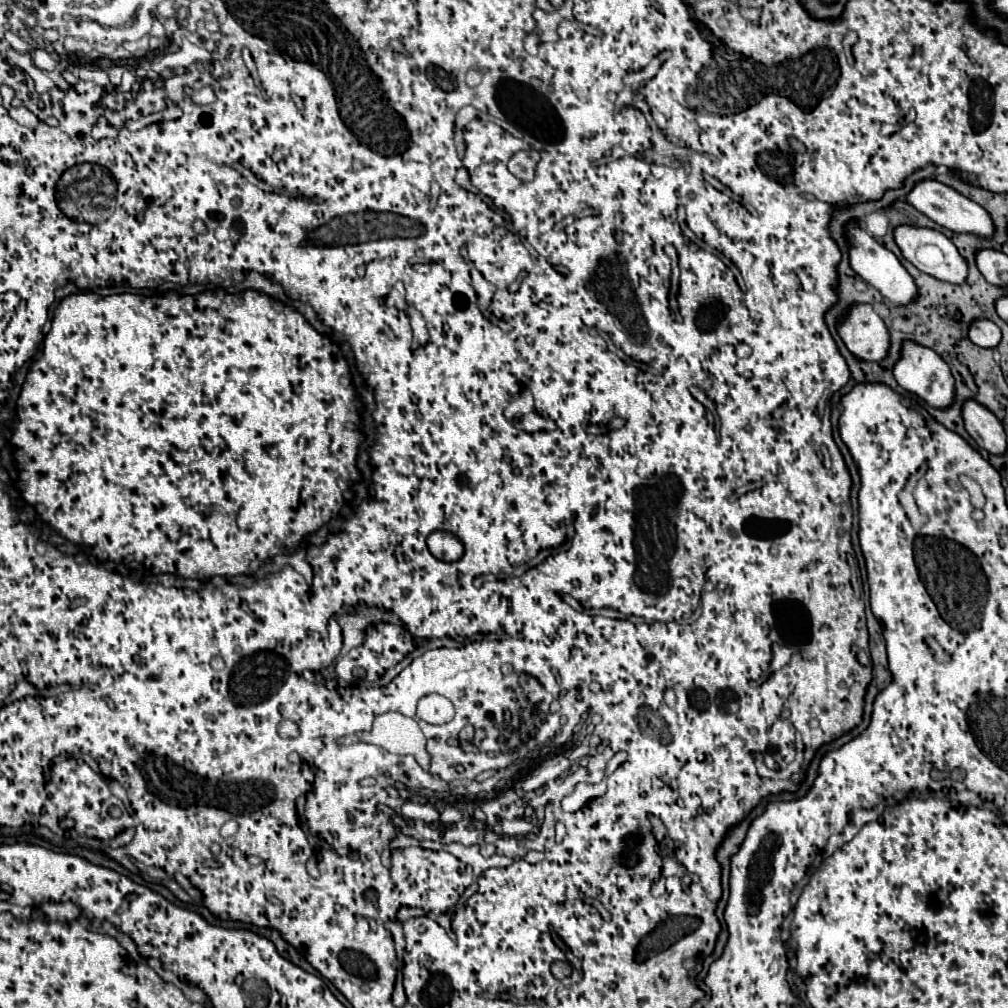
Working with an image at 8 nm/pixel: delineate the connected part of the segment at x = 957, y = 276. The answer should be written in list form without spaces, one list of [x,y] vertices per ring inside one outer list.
[[[897,225],[893,229],[893,239],[897,243],[897,247],[901,249],[903,257],[913,263],[919,271],[933,275],[941,281],[949,281],[955,285],[961,285],[967,277],[967,263],[965,259],[959,255],[957,247],[941,233],[935,229],[927,229],[927,227],[915,227],[915,225]]]

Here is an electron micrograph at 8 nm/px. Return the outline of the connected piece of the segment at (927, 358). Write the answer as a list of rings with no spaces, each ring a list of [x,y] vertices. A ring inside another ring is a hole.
[[[903,341],[901,353],[899,353],[899,361],[893,365],[893,375],[895,375],[897,383],[903,389],[919,395],[921,399],[925,399],[933,407],[945,409],[953,401],[953,395],[955,395],[953,375],[951,375],[947,363],[933,349],[929,349],[929,347],[917,345],[915,341]]]

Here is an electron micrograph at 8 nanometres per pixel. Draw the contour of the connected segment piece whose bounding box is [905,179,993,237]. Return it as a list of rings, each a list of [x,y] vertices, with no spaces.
[[[923,179],[923,181],[915,183],[915,187],[909,191],[909,195],[905,199],[919,213],[927,215],[929,219],[939,223],[941,227],[947,227],[947,229],[951,229],[955,233],[973,233],[973,235],[983,235],[983,237],[993,235],[993,221],[991,221],[989,213],[981,205],[977,205],[975,201],[967,199],[965,195],[961,195],[953,187],[947,187],[947,185],[943,185],[943,183],[935,181],[935,179]]]

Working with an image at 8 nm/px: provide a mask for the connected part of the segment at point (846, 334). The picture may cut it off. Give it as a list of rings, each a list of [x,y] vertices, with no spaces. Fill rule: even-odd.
[[[851,303],[849,311],[843,315],[843,319],[837,323],[837,333],[841,335],[847,349],[865,361],[881,361],[889,349],[889,333],[883,323],[883,319],[873,311],[869,303]]]

